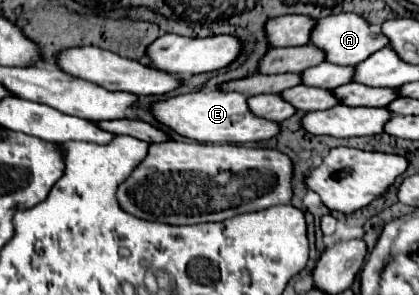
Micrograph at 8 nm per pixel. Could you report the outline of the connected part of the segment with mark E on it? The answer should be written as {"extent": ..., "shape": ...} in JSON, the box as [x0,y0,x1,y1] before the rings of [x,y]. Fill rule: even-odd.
{"extent":[154,91,280,143],"shape":[[[196,91],[166,101],[154,103],[154,117],[176,133],[204,143],[258,143],[278,135],[280,123],[270,123],[268,119],[258,119],[246,103],[246,97],[236,91]]]}

